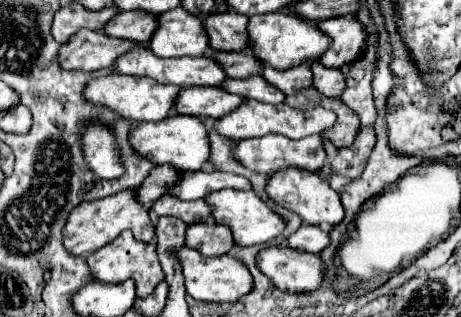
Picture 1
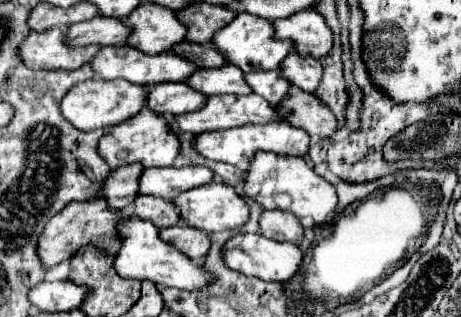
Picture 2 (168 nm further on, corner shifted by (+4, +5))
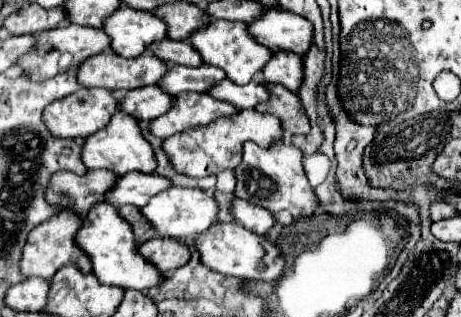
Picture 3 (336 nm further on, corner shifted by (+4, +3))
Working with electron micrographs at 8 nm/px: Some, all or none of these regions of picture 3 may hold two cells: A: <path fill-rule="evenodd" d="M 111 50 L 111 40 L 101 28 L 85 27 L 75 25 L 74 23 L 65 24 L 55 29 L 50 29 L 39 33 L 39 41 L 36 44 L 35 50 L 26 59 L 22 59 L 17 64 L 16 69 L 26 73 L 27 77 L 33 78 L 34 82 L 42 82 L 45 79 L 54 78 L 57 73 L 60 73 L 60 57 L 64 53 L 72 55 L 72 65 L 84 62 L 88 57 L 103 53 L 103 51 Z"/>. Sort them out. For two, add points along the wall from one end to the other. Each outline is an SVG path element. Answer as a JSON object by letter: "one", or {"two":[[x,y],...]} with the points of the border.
{"A":"one"}

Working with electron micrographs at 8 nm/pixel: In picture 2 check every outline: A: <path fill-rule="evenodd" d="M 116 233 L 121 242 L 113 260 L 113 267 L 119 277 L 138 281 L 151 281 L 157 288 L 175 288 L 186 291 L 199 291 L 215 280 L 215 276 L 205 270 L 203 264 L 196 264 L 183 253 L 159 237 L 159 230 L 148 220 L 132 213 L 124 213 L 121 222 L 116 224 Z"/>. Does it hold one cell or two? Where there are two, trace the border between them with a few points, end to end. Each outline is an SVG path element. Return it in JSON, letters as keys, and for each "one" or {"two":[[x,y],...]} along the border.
{"A":"one"}

